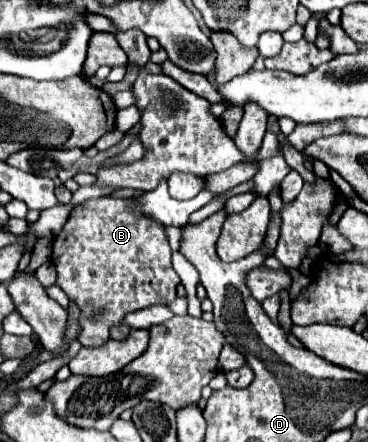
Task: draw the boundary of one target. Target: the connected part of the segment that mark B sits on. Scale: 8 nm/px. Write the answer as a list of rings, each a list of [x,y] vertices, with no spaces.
[[[112,197],[88,199],[82,207],[76,207],[70,213],[68,223],[62,227],[62,233],[52,243],[52,263],[58,271],[56,285],[62,287],[62,291],[82,309],[82,333],[78,335],[78,339],[84,347],[94,347],[106,341],[108,329],[122,323],[126,313],[172,301],[176,297],[176,285],[180,283],[180,277],[172,267],[172,249],[162,223],[132,213],[126,207],[124,199]]]

